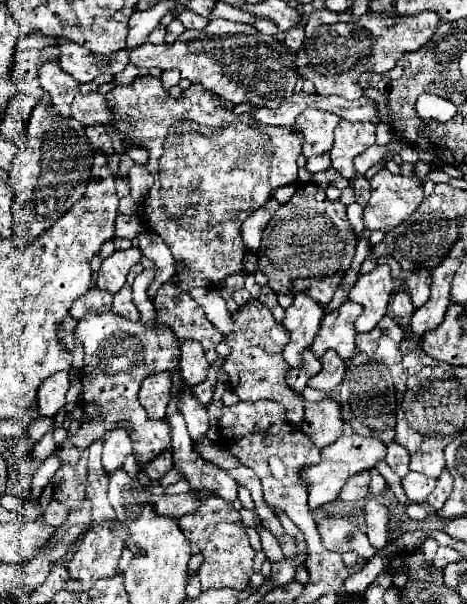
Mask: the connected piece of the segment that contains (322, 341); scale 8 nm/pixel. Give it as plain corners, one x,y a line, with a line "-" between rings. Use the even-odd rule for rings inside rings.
346,300
338,310
332,310
324,316
320,332
312,342
314,354
320,358
326,350
336,350
342,360
348,360
356,354
356,330
354,320
362,314
362,306

